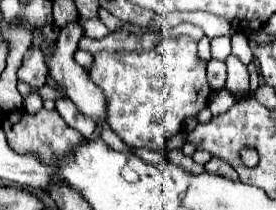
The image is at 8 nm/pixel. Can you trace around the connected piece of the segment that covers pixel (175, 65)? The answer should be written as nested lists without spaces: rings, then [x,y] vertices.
[[[187,35],[167,37],[157,43],[159,51],[143,53],[109,53],[99,51],[93,55],[89,69],[91,81],[105,91],[109,127],[121,135],[131,147],[145,147],[159,151],[165,141],[183,129],[185,117],[197,115],[211,95],[205,65],[197,59],[197,43]]]

